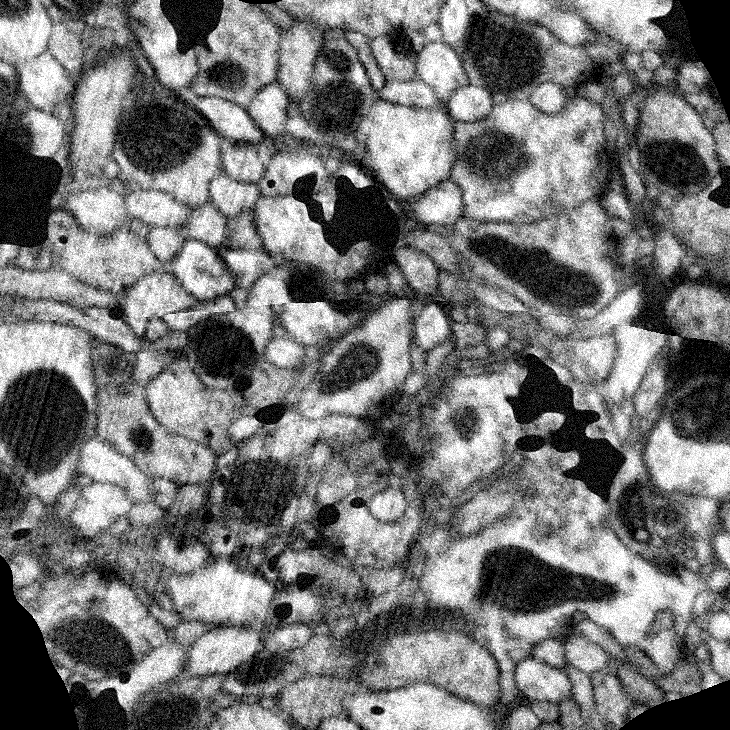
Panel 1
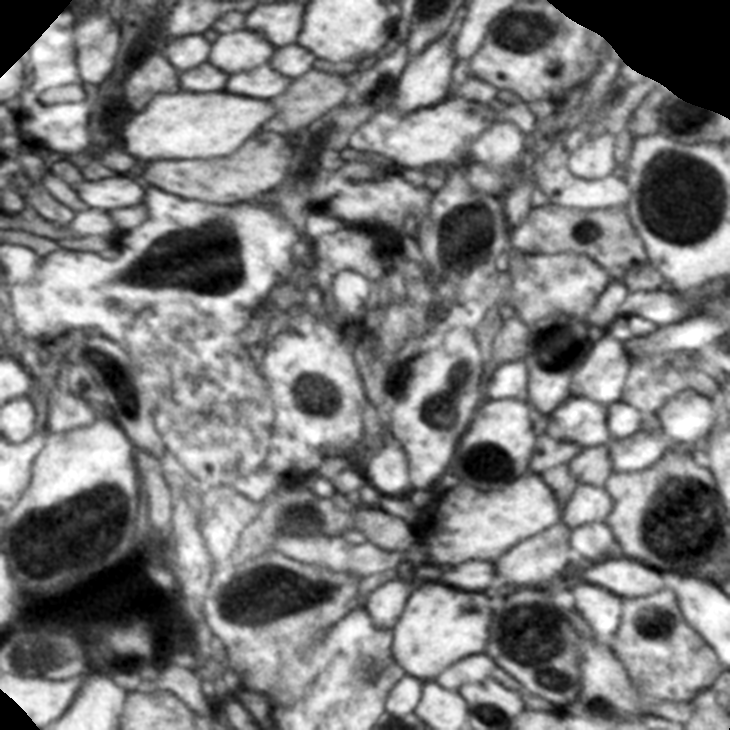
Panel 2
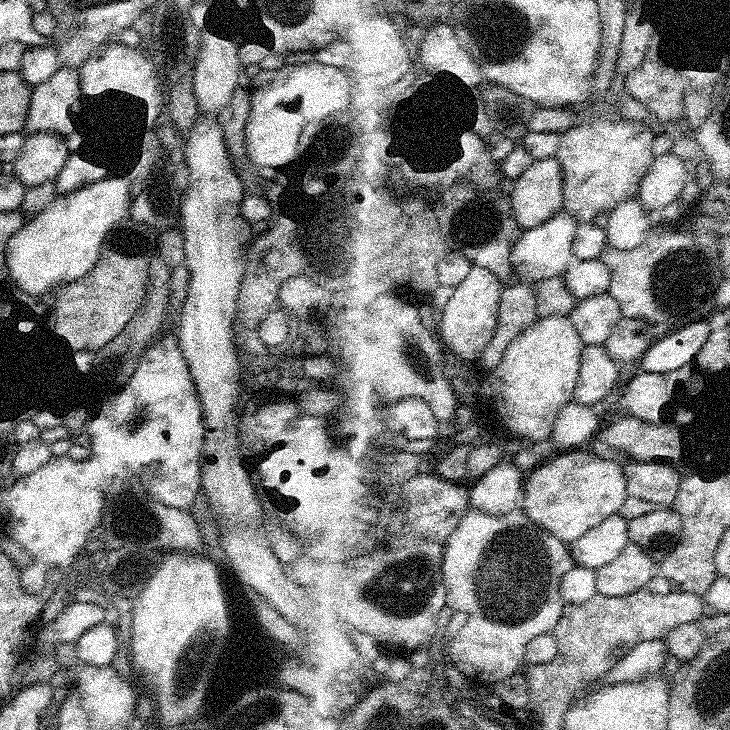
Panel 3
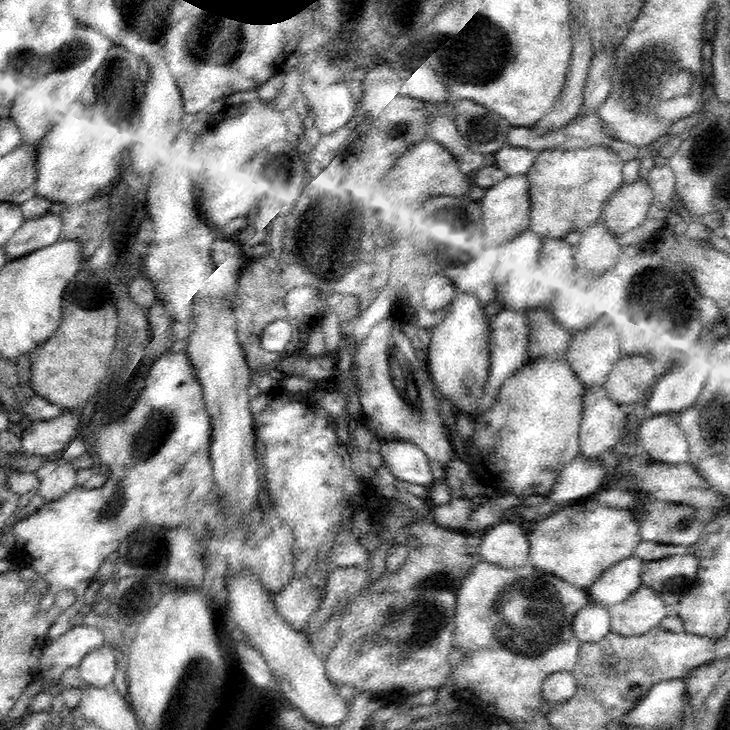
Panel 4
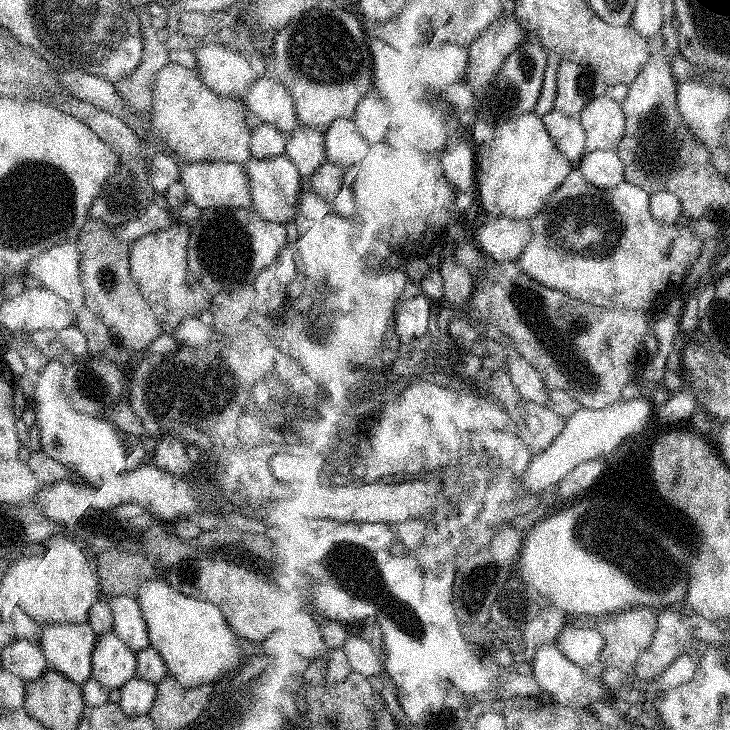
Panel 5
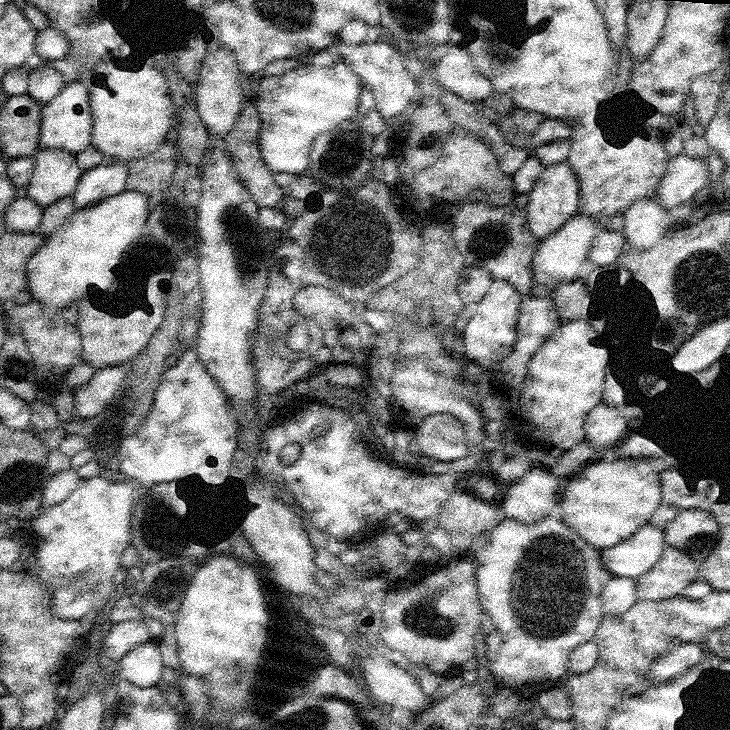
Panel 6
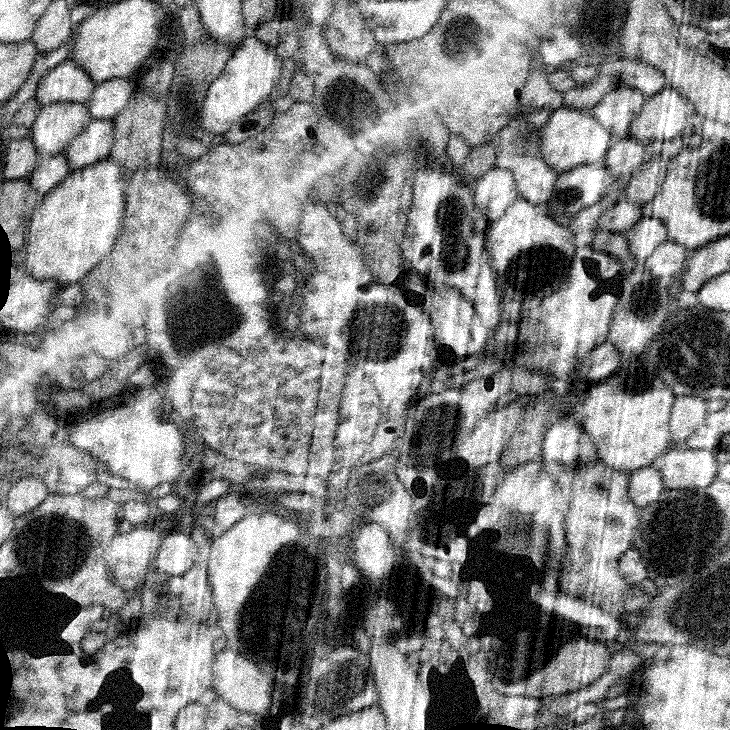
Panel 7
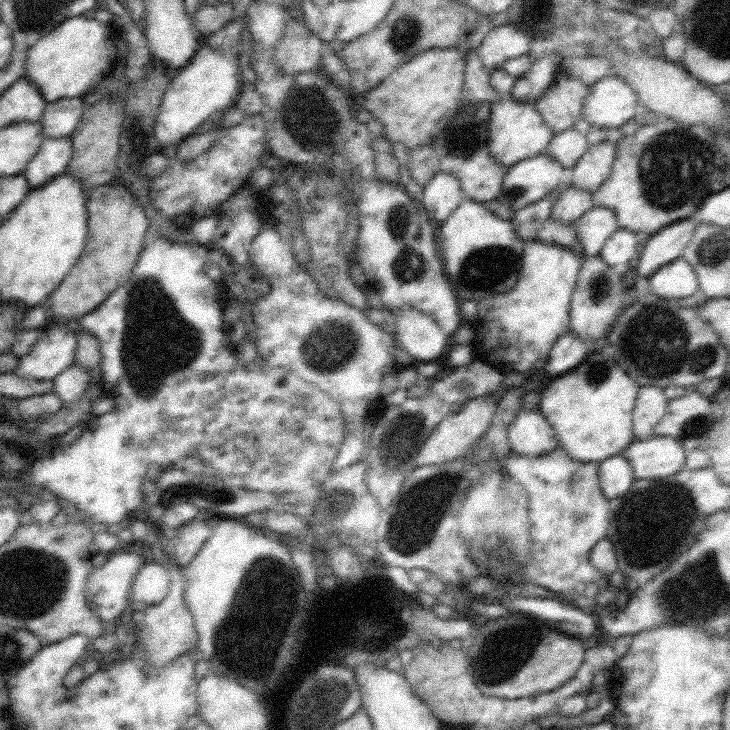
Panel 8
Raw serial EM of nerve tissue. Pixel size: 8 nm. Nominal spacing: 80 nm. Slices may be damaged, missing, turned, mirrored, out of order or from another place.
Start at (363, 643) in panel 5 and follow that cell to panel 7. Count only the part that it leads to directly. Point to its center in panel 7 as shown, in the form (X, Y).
(118, 338)

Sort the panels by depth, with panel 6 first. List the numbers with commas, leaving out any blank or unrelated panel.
6, 3, 4, 5, 1, 2, 8, 7

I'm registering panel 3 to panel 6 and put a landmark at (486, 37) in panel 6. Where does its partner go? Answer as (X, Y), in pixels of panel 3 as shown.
(484, 21)

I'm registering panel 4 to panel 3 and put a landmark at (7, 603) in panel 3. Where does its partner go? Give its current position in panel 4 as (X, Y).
(13, 628)

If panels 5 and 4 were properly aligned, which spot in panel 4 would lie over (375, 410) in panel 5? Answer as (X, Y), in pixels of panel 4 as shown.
(322, 403)

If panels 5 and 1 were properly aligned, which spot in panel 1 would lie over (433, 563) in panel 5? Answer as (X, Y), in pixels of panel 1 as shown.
(580, 526)

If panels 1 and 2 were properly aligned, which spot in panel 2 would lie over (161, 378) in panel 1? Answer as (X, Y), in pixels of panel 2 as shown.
(595, 290)

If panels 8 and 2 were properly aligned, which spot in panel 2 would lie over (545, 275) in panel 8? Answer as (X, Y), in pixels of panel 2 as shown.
(518, 507)

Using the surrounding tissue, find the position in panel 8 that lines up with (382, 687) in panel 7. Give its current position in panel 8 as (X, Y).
(366, 698)

